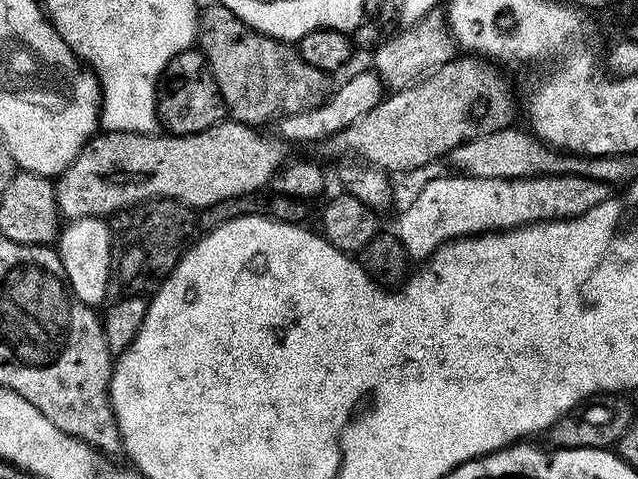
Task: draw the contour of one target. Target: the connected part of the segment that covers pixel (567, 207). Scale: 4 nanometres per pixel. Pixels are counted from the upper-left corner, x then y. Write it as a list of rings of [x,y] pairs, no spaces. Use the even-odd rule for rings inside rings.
[[[469,175],[436,177],[416,193],[416,198],[400,213],[394,232],[406,247],[409,258],[427,259],[435,249],[442,248],[458,237],[475,237],[482,233],[518,229],[536,221],[554,221],[562,217],[580,217],[585,209],[602,203],[610,196],[610,185],[582,176],[537,176],[522,178],[480,178]]]

